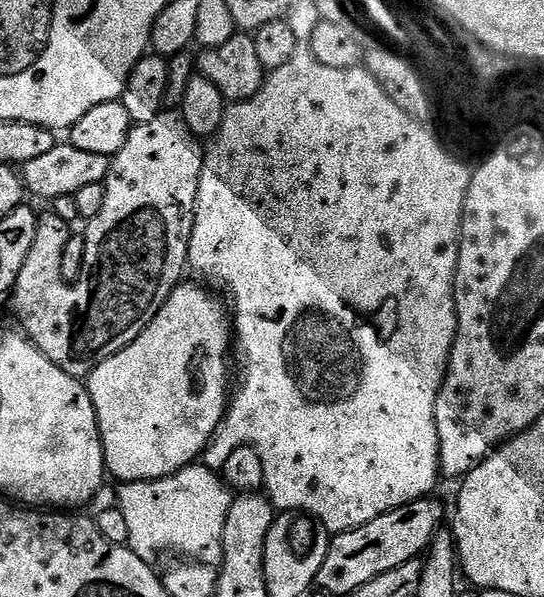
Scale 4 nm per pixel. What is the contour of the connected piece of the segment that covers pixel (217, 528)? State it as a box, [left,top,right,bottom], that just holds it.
[85,463,233,566]

